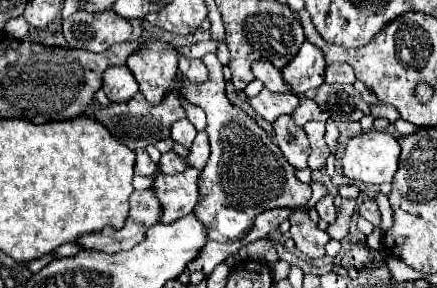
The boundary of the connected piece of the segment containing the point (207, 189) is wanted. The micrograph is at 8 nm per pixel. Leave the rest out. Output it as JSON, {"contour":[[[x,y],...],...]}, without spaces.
{"contour":[[[215,53],[203,57],[209,69],[205,85],[185,87],[185,97],[207,113],[207,135],[211,141],[211,157],[201,173],[201,201],[193,215],[205,225],[207,241],[233,243],[243,241],[253,229],[255,217],[265,209],[275,207],[303,207],[311,199],[311,187],[295,177],[293,165],[285,161],[281,149],[273,143],[263,127],[247,115],[241,107],[233,105],[225,95],[223,65]]]}

